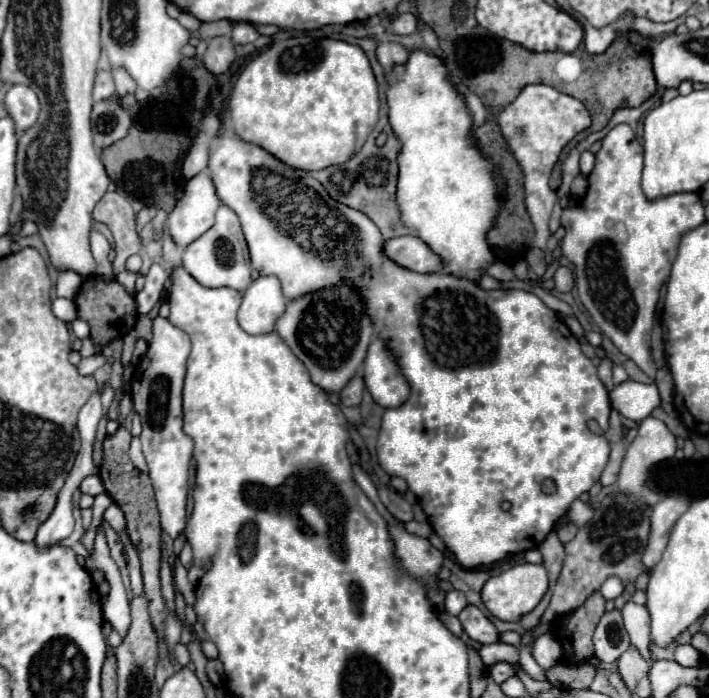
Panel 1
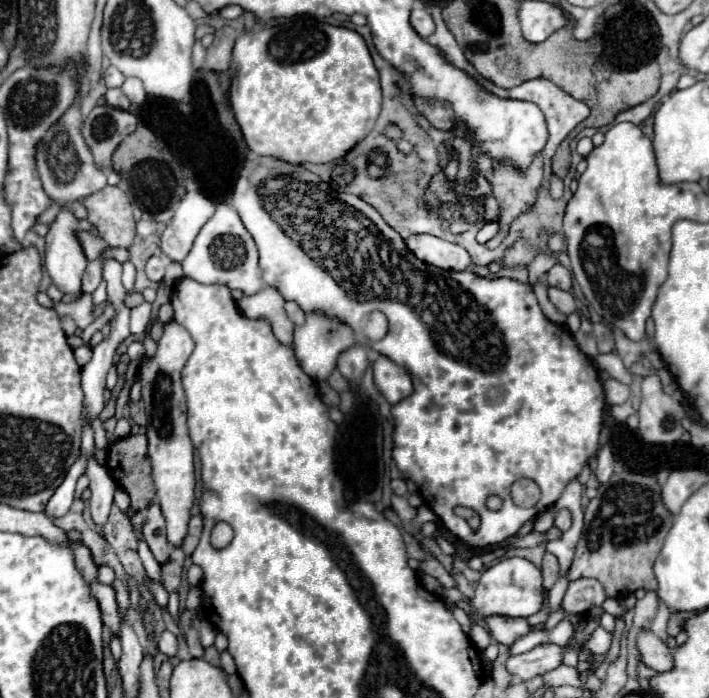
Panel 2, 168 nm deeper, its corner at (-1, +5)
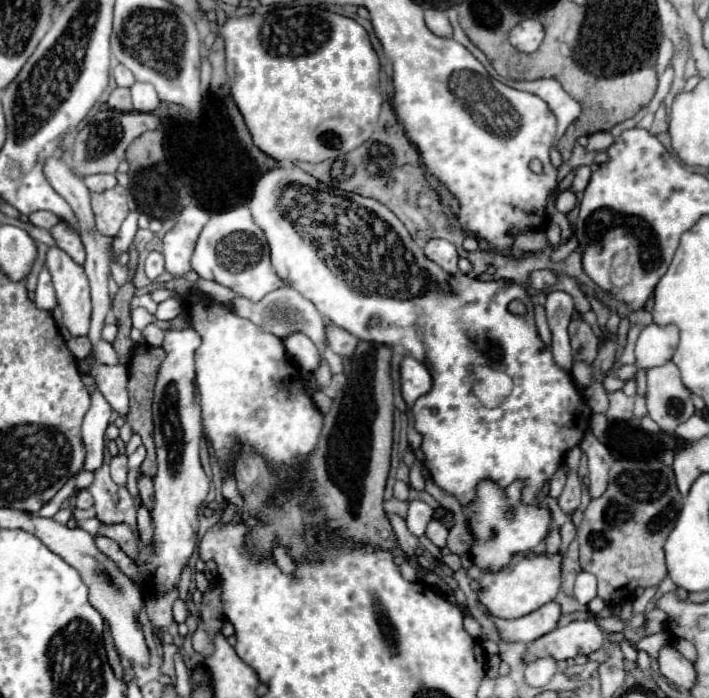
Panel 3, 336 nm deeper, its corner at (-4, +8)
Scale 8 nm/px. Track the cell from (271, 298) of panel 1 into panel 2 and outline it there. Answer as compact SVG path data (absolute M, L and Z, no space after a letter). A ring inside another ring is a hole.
M265 286L261 292L253 296L243 296L241 300L237 300L237 306L243 312L243 316L251 320L265 320L273 328L273 334L281 344L287 344L287 346L293 344L295 324L289 320L283 308L285 298L281 296L281 292L277 292L277 288Z

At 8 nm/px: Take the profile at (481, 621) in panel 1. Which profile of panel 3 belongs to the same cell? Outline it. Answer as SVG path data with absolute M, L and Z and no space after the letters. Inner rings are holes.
M556 601L542 605L538 611L532 611L518 619L496 619L496 627L504 641L534 641L550 633L560 619L562 611Z

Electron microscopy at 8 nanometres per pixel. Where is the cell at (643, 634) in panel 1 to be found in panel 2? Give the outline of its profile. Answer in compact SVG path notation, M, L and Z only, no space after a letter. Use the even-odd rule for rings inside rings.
M641 628L637 634L637 650L641 654L641 660L653 668L655 672L665 672L671 670L673 666L673 658L671 658L671 650L667 648L667 644L653 634L647 628Z

